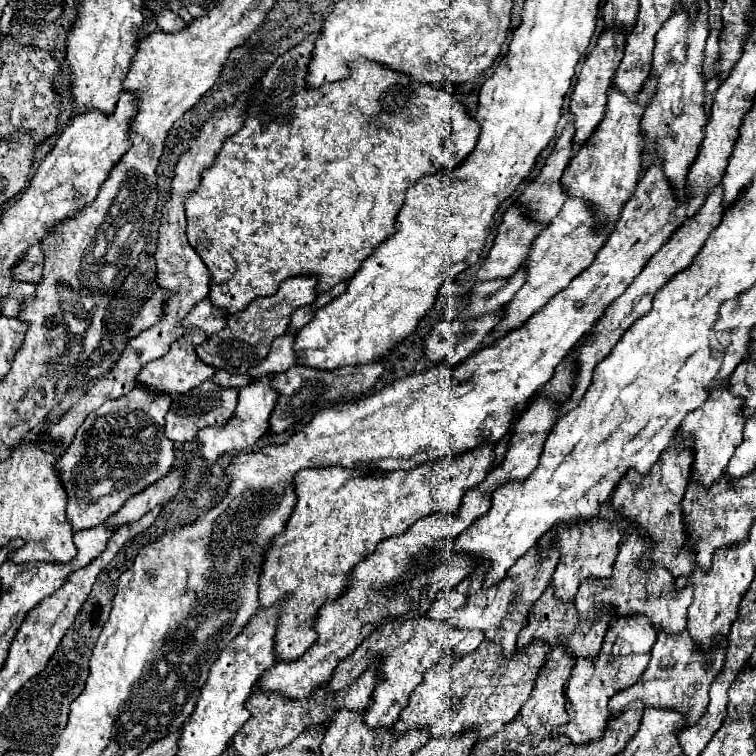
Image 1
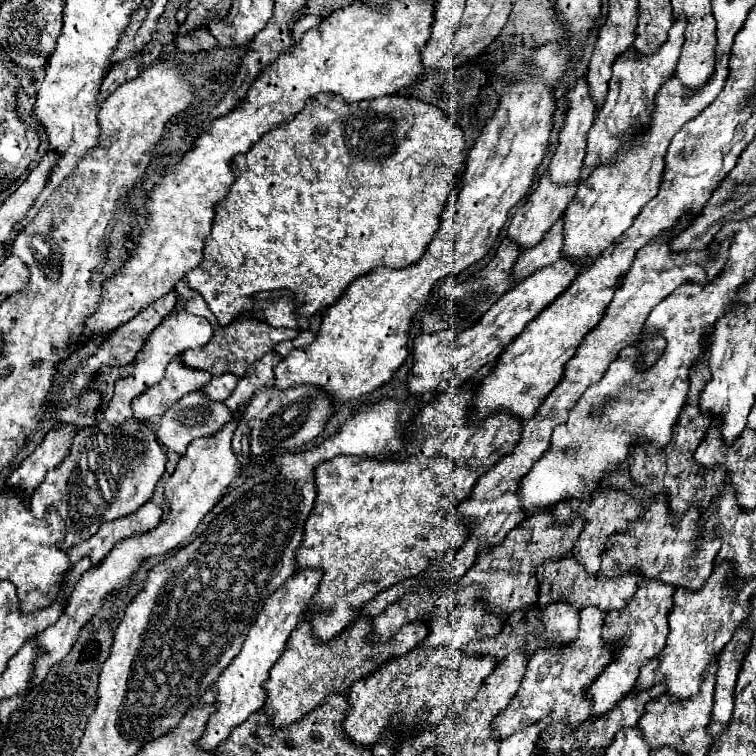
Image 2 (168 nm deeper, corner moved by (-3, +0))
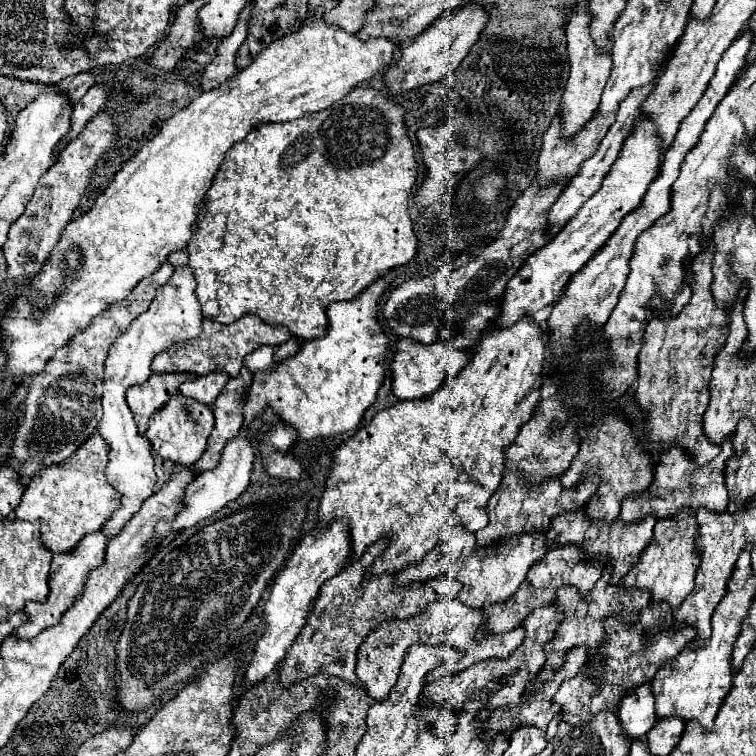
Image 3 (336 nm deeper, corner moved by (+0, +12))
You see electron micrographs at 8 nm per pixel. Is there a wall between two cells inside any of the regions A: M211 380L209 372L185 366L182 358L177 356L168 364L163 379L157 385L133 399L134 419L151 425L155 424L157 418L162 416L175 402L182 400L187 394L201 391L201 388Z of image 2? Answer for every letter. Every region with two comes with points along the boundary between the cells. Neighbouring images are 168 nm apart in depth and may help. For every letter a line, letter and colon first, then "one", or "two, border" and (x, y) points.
A: one

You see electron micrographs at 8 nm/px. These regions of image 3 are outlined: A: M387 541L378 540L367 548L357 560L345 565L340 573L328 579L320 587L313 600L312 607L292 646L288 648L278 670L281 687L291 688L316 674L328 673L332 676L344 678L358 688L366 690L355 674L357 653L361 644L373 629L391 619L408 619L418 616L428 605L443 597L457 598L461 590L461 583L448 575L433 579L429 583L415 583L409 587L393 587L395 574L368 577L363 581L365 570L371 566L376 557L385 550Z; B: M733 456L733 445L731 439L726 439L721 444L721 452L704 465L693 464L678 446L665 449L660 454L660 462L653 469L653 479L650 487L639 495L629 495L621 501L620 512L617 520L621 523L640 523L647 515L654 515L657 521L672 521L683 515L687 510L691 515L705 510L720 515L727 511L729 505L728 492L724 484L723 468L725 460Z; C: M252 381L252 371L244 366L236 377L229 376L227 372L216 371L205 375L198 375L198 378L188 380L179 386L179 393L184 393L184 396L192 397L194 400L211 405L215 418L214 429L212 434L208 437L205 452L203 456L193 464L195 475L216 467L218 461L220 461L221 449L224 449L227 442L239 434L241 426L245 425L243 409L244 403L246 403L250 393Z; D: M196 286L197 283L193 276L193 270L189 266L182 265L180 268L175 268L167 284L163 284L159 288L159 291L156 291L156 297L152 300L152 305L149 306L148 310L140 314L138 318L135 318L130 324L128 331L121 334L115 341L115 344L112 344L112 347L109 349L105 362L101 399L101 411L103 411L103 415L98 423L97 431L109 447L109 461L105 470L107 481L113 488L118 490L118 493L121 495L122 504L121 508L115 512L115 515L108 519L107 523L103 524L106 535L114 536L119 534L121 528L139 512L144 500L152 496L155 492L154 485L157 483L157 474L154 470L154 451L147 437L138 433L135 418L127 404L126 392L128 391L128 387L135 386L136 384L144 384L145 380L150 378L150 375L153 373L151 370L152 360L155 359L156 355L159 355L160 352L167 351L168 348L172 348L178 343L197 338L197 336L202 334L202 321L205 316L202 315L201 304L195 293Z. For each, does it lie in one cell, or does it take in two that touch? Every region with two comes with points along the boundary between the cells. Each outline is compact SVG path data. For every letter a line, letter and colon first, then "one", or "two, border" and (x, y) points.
A: one
B: one
C: two, border (230, 376), (216, 396), (213, 405)
D: one

